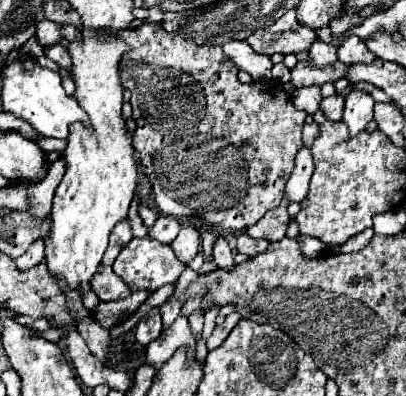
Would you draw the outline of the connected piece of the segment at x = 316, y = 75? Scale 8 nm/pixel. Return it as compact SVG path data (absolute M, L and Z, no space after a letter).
M297 53L297 65L291 71L291 81L295 87L307 87L307 85L323 85L323 83L335 83L337 79L343 79L349 65L343 65L341 61L327 65L327 67L313 67L309 63L309 53Z

